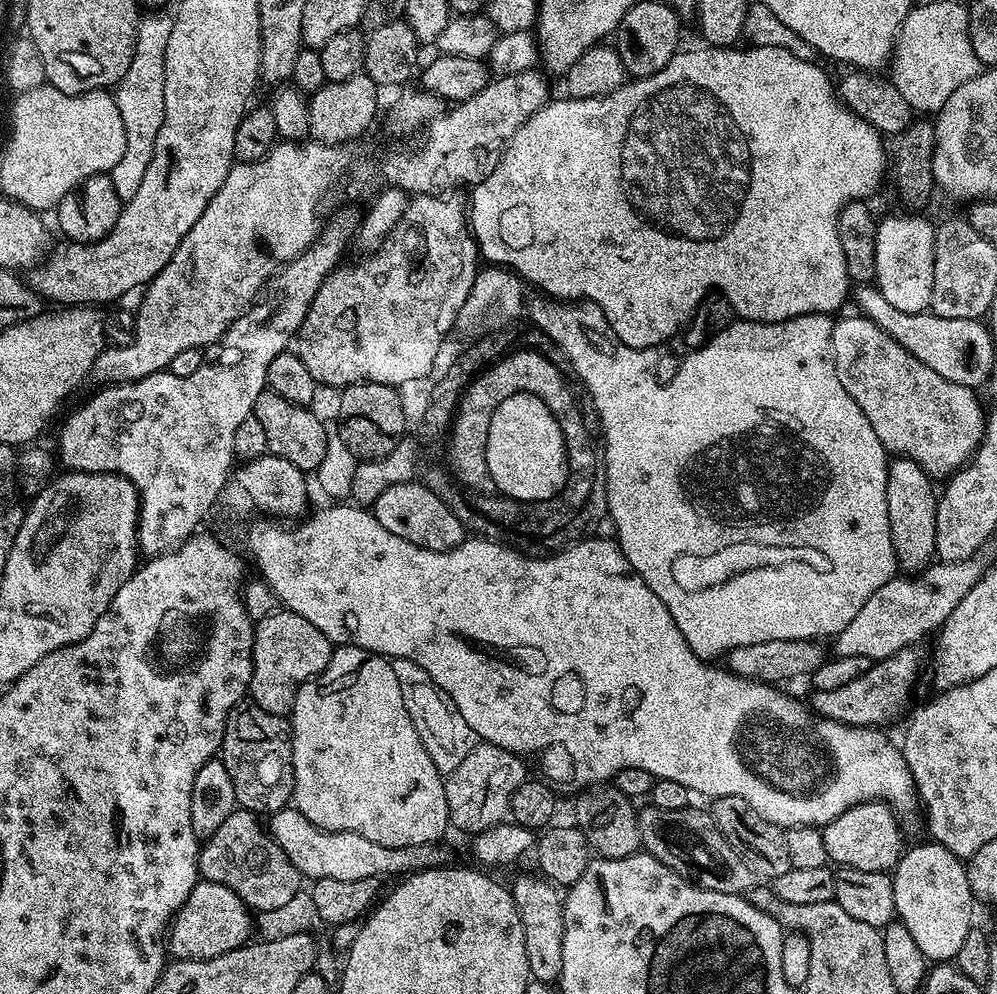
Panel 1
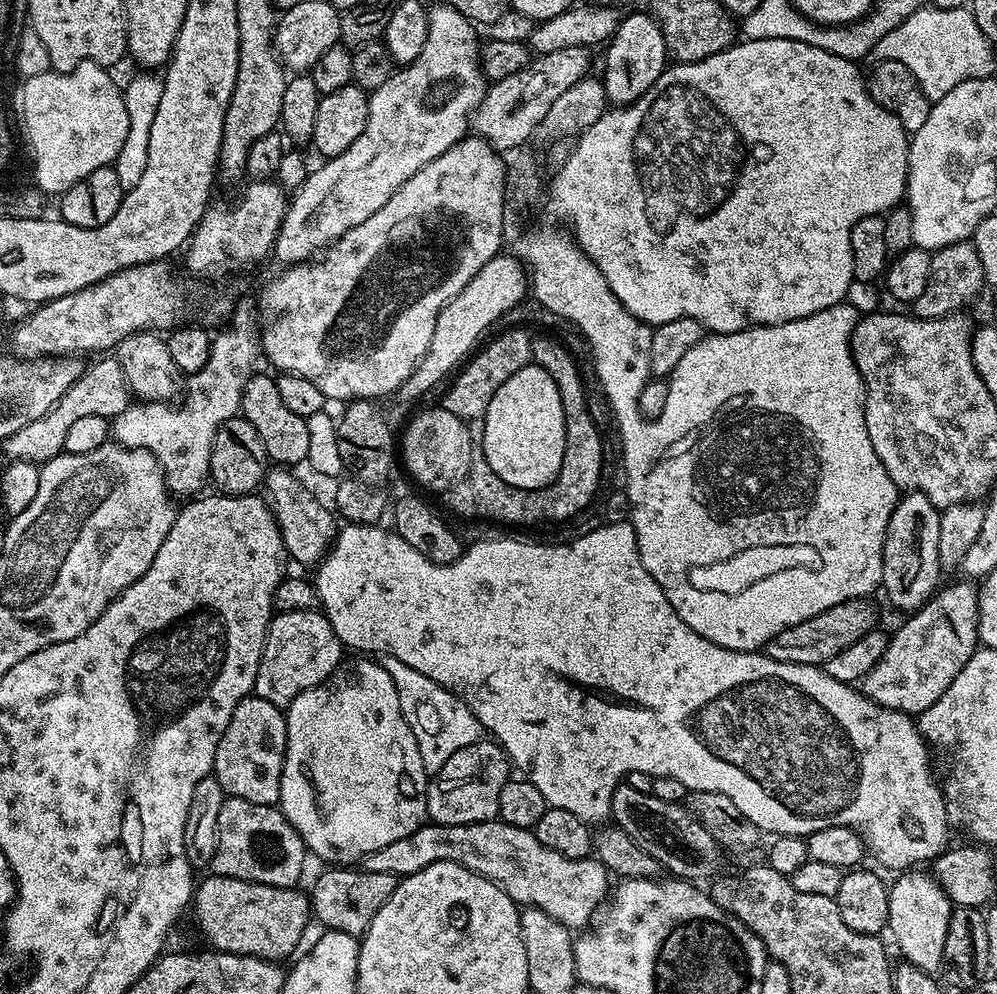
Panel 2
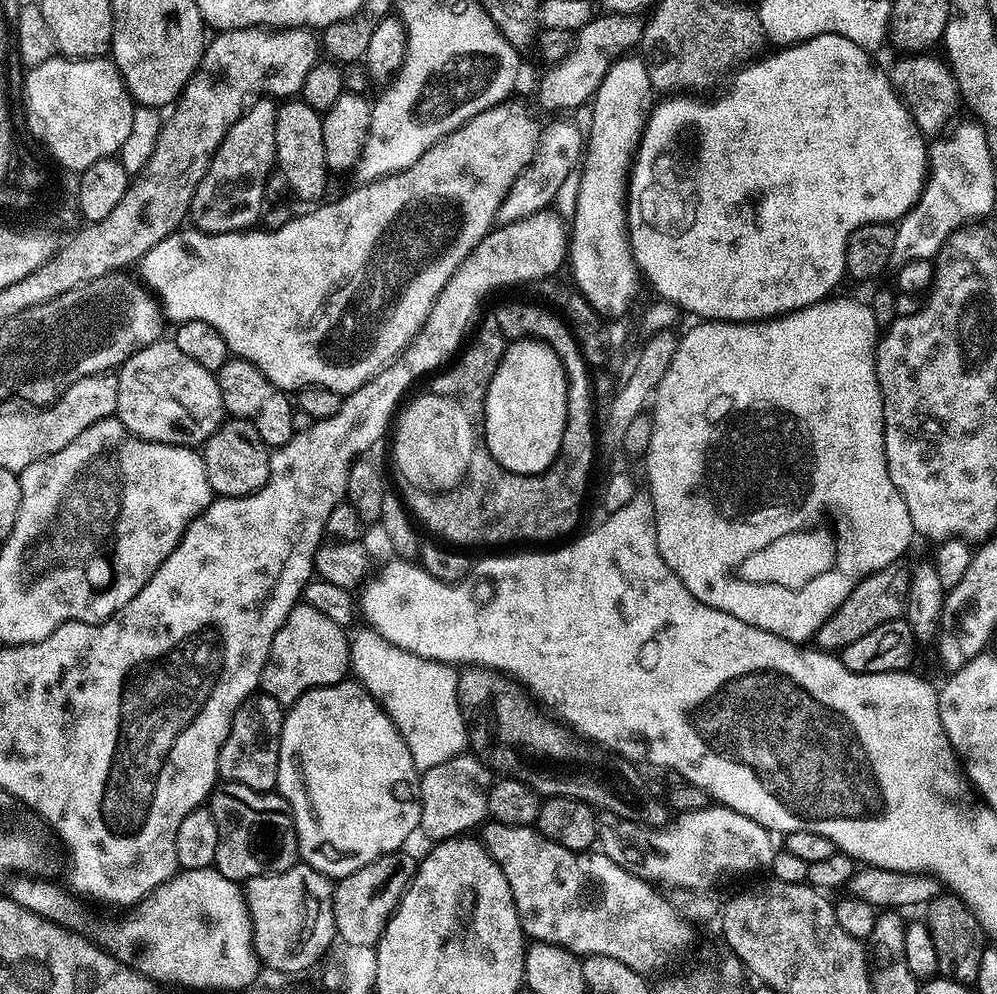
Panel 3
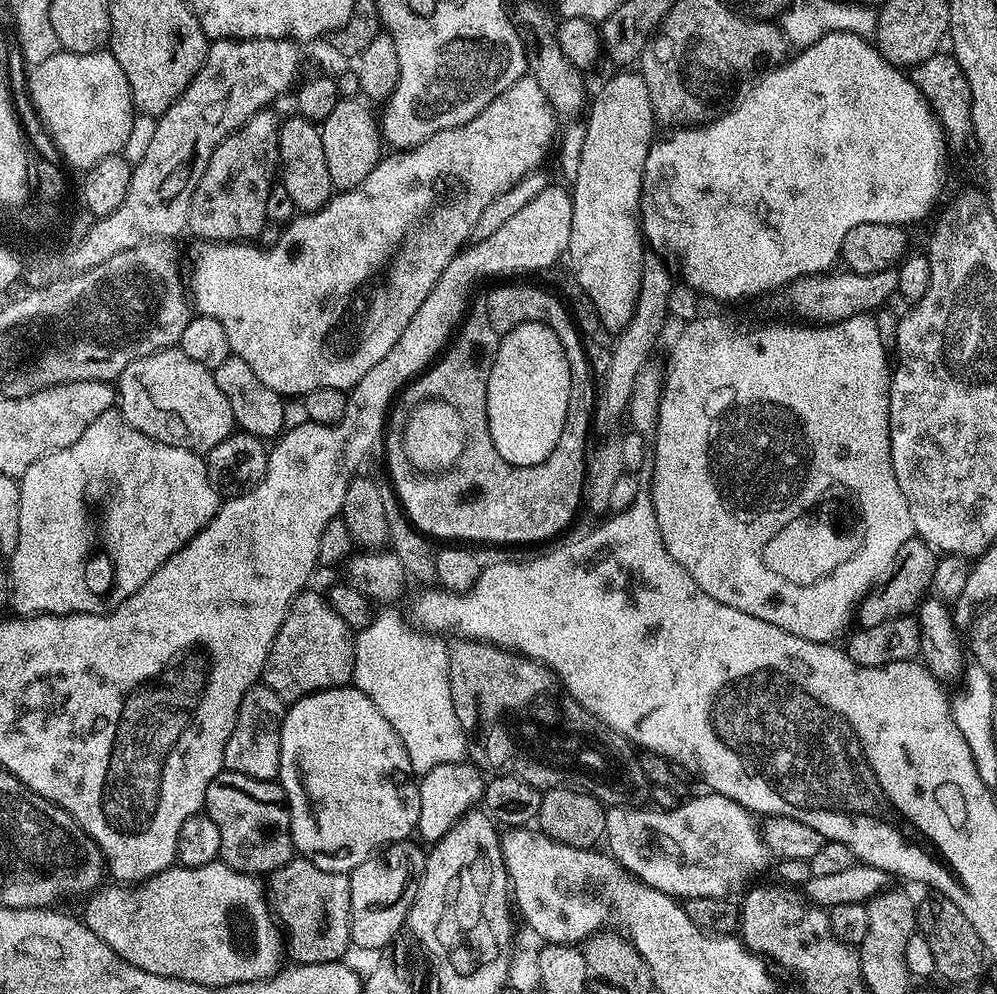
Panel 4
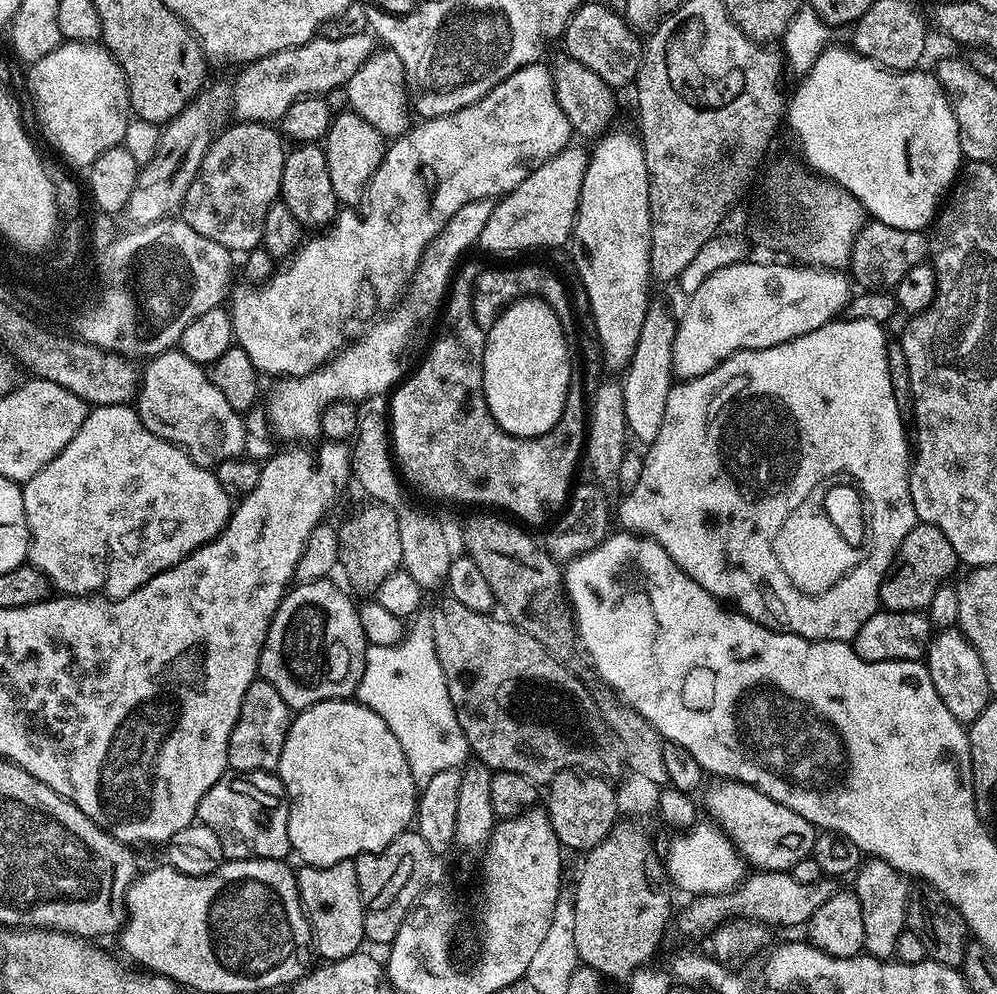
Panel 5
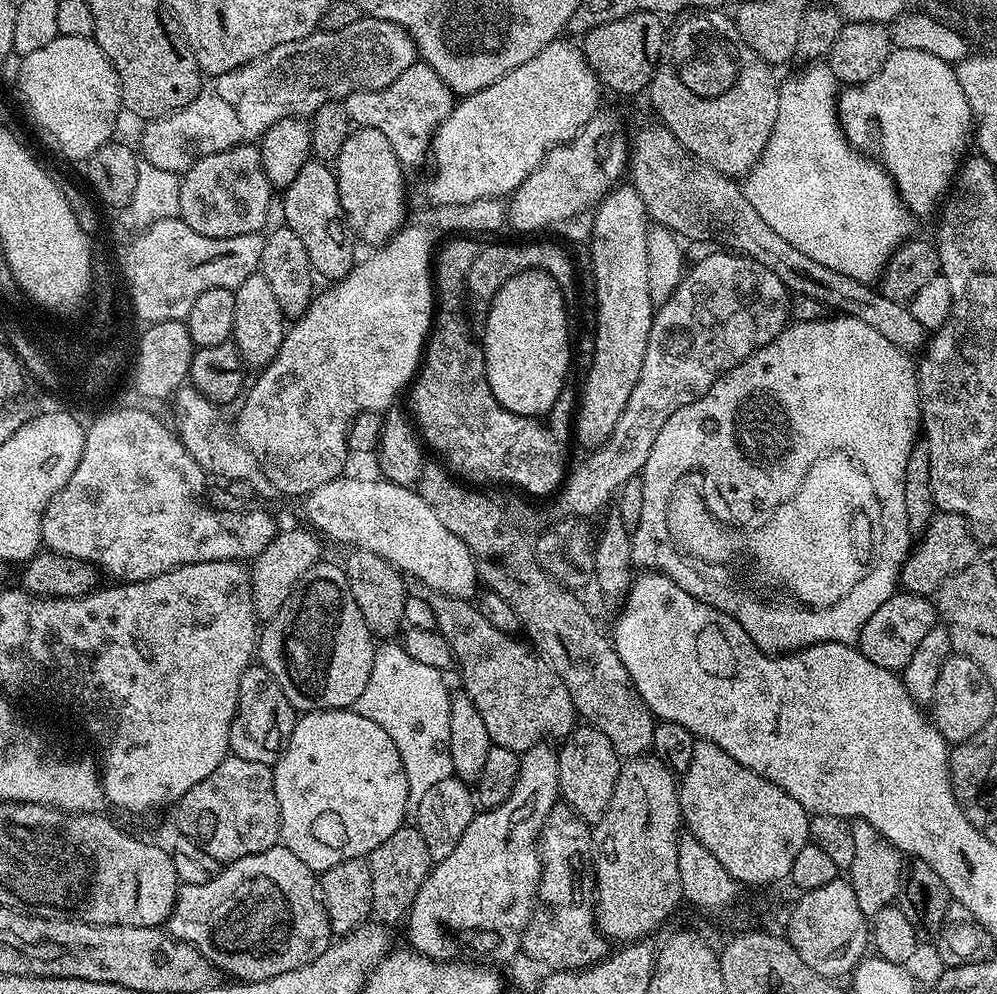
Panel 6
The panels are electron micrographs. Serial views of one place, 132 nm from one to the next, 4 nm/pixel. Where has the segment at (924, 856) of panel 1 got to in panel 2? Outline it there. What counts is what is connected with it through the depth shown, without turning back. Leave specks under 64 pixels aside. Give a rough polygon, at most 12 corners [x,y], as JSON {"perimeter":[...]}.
{"perimeter":[[924,870],[888,889],[887,931],[909,964],[941,971],[954,907]]}

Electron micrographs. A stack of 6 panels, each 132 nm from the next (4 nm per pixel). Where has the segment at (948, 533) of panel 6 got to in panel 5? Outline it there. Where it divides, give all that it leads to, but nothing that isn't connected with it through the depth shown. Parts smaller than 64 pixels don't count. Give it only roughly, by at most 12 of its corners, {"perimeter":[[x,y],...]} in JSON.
{"perimeter":[[918,522],[880,587],[889,612],[927,609],[958,561],[938,526]]}

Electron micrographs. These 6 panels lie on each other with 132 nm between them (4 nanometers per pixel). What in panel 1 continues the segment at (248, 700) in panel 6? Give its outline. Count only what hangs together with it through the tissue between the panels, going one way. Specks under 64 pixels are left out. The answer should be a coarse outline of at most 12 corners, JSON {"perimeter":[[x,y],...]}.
{"perimeter":[[228,711],[218,756],[241,809],[292,799],[285,717]]}

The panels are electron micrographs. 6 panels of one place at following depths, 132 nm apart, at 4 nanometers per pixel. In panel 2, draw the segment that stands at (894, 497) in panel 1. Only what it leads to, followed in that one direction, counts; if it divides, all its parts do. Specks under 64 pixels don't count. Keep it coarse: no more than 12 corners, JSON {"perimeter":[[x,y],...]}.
{"perimeter":[[905,491],[890,514],[882,592],[911,614],[941,587],[941,509]]}

